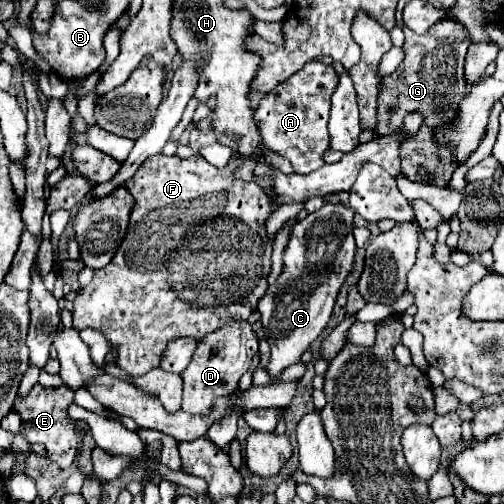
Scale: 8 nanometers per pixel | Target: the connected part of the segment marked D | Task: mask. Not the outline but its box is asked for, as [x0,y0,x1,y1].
[181,320,259,414]

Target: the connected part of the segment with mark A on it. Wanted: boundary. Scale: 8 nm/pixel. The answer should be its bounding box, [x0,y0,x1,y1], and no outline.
[255,60,339,174]

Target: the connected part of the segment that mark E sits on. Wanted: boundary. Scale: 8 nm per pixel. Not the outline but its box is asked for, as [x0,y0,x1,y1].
[13,384,81,470]

